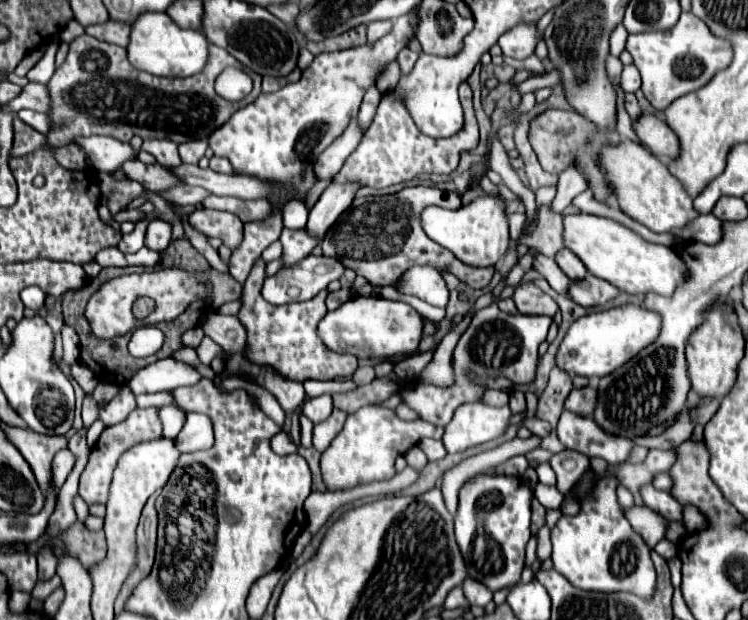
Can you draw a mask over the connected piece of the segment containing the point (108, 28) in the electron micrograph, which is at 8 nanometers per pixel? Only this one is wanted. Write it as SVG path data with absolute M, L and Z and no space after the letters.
M107 20L103 24L91 24L85 26L85 34L109 42L109 44L117 44L117 46L127 46L129 42L129 24L119 22L119 20Z

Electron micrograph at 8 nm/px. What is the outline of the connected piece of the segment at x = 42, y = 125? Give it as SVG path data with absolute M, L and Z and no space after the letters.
M21 110L17 116L19 116L25 124L33 126L35 130L41 130L43 134L49 130L49 120L47 120L45 114L37 114L37 112L33 112L33 110Z

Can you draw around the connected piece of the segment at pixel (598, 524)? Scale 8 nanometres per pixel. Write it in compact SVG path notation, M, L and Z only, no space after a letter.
M615 474L601 478L595 488L595 496L581 502L581 510L573 518L561 518L551 530L553 542L553 566L573 586L593 592L633 592L637 596L649 596L655 588L655 568L649 556L649 548L643 538L633 532L631 524L623 516L623 508L617 504L616 489L619 480Z

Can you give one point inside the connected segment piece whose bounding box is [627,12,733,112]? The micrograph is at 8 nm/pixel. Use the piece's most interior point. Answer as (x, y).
(674, 62)

